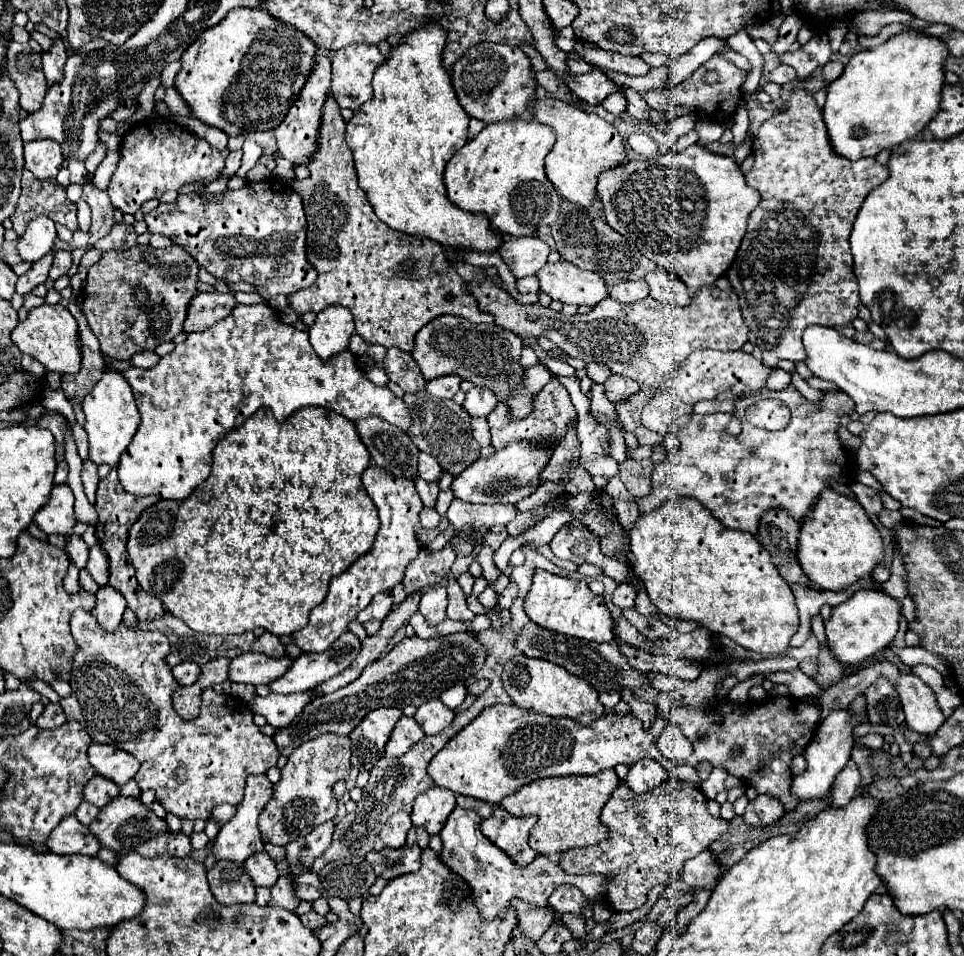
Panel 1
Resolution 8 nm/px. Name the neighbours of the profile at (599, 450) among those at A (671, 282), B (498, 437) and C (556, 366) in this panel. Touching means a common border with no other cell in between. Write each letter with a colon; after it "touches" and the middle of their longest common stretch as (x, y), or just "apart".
A: apart
B: touches (569, 396)
C: touches (566, 376)

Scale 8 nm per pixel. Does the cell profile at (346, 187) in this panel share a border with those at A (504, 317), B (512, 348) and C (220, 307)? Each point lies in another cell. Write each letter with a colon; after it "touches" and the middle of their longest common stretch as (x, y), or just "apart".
A: touches (478, 305)
B: touches (449, 314)
C: apart

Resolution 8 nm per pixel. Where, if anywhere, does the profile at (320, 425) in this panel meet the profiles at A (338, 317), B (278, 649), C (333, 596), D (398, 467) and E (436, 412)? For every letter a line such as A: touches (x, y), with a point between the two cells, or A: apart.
A: apart
B: touches (271, 633)
C: touches (358, 557)
D: touches (362, 442)
E: apart

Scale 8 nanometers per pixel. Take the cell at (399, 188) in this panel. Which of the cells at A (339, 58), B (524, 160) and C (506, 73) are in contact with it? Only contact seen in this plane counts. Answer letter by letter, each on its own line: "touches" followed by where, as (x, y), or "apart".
A: touches (371, 85)
B: touches (460, 207)
C: touches (457, 96)

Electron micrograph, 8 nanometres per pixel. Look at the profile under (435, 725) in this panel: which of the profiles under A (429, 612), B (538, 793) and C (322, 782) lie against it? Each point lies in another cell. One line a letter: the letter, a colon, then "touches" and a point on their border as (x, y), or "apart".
A: apart
B: apart
C: apart

